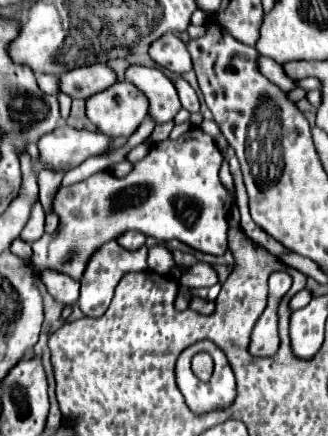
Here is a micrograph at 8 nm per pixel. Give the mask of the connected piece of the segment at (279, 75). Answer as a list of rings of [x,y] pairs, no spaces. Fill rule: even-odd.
[[[260,57],[260,71],[262,71],[272,83],[280,85],[280,89],[284,89],[284,91],[292,91],[292,89],[298,87],[298,85],[296,85],[296,79],[290,79],[290,77],[286,75],[284,67],[282,67],[280,63],[268,59],[268,57]]]

